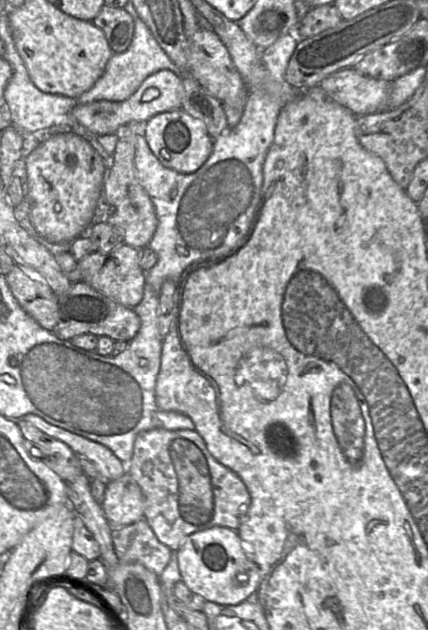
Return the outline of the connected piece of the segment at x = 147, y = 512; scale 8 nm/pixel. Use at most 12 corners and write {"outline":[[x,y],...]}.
{"outline":[[195,430],[137,434],[127,473],[178,552],[251,498]]}

